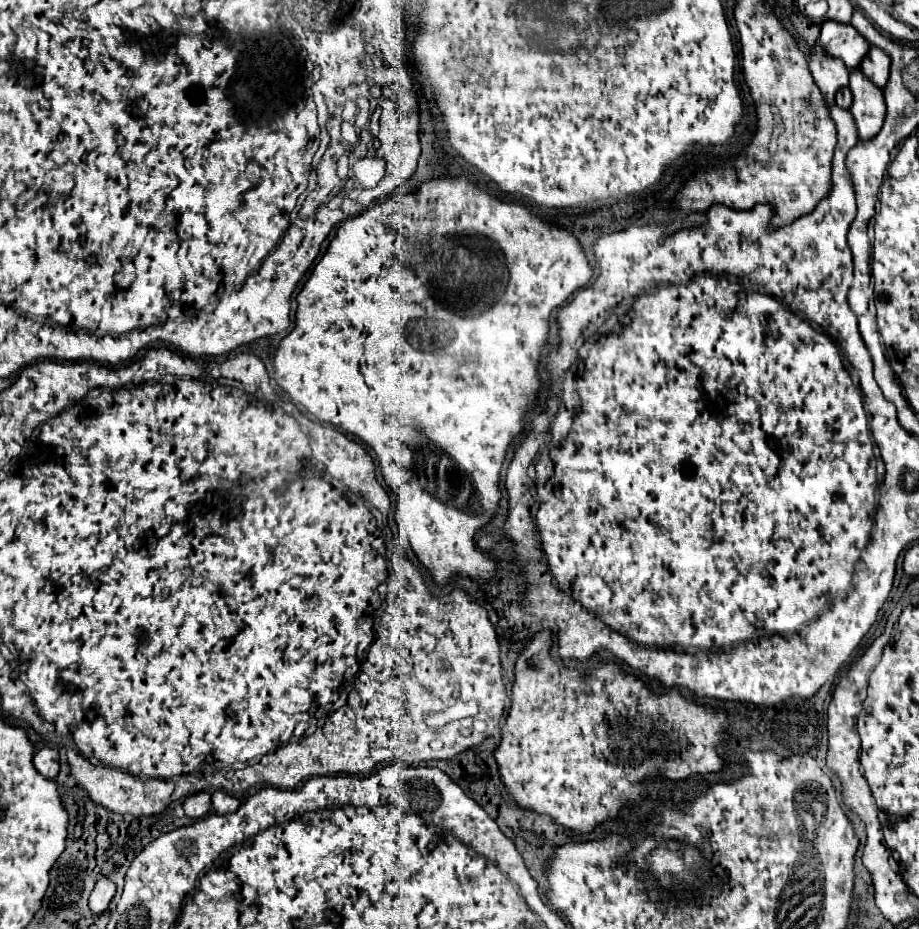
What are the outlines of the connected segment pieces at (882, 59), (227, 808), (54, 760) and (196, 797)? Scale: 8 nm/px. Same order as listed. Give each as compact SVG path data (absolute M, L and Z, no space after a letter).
M870 48L870 52L864 56L860 70L864 72L866 78L870 78L878 88L884 88L888 82L888 72L890 72L890 58L886 52L880 52L880 48Z
M222 790L212 792L212 808L214 808L214 812L230 814L230 812L238 810L238 806L240 806L238 798L234 798L234 796L230 796L230 794L222 792Z
M42 748L34 756L34 766L46 778L56 778L56 774L60 770L60 756L58 756L58 752L54 748Z
M196 792L184 800L184 812L190 818L202 818L210 810L210 794L208 792Z

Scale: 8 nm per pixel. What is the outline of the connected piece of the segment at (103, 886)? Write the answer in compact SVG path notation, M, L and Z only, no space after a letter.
M104 876L98 878L92 894L90 894L90 910L92 912L104 912L110 904L110 900L114 898L114 892L116 892L116 884Z

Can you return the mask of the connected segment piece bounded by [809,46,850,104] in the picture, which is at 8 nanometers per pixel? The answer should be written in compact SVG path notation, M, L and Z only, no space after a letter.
M819 46L810 52L810 72L828 104L834 104L834 94L848 86L848 68L842 60L834 60L834 56L826 56L826 52Z

